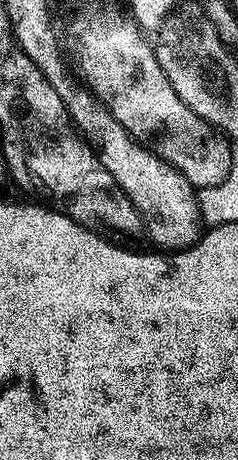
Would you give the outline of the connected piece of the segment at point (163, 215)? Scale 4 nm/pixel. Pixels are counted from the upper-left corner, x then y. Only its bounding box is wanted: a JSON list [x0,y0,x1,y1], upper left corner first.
[69,87,202,252]

